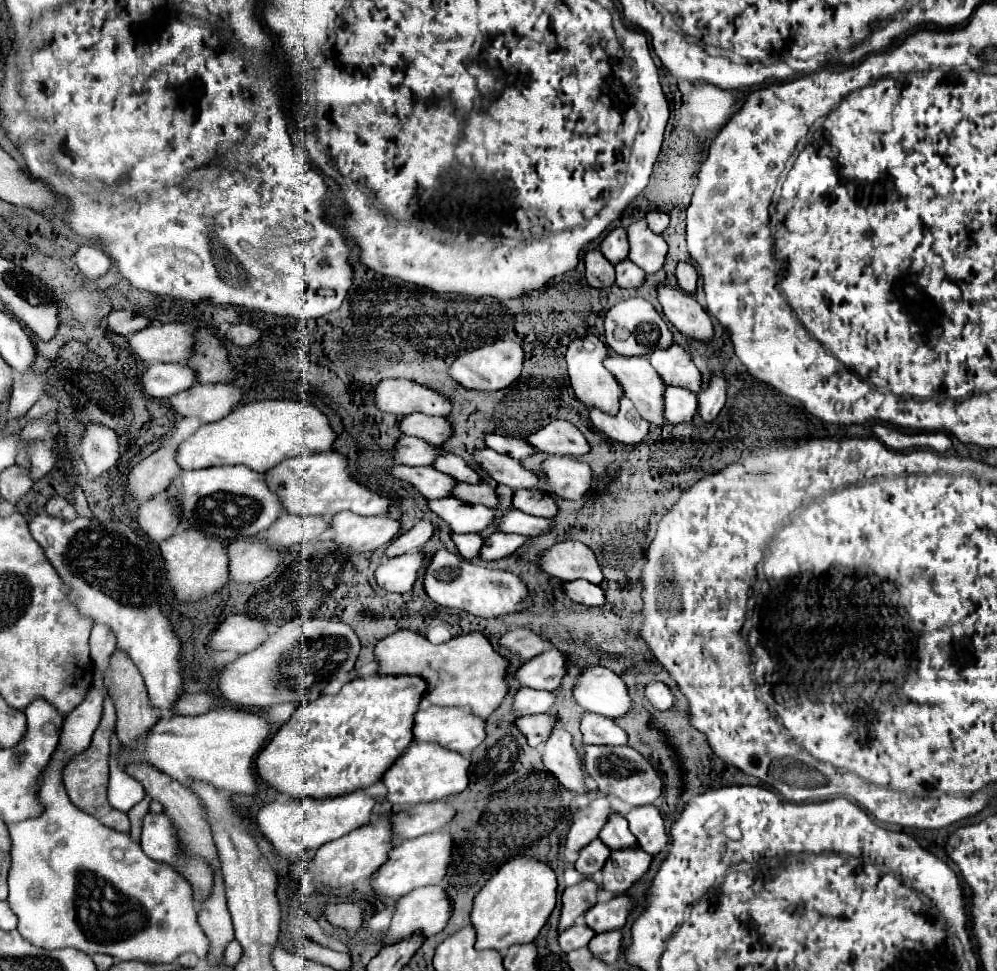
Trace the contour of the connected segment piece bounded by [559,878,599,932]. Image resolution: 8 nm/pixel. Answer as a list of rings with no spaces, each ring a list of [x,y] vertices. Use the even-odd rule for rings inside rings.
[[[585,878],[579,884],[563,890],[559,932],[573,926],[573,922],[577,918],[581,918],[585,914],[585,910],[589,910],[589,906],[593,906],[597,902],[597,890],[599,890],[599,886],[591,878]]]

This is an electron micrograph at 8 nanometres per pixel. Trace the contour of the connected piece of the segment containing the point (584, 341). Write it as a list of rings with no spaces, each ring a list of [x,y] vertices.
[[[585,336],[585,338],[575,338],[569,344],[565,358],[567,358],[571,386],[577,398],[585,406],[593,402],[593,406],[601,406],[603,410],[609,410],[609,414],[613,414],[613,410],[617,410],[617,398],[621,398],[621,386],[617,386],[617,380],[605,370],[603,366],[605,354],[609,354],[609,348],[597,336]]]

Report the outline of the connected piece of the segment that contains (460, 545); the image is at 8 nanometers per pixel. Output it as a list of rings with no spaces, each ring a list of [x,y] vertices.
[[[451,534],[451,540],[455,542],[459,554],[465,560],[477,558],[477,550],[481,548],[481,542],[483,542],[483,538],[479,534]]]

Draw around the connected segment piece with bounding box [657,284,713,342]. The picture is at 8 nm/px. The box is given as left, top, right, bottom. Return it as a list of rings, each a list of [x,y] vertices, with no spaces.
[[[667,284],[657,286],[657,298],[663,308],[665,318],[685,336],[697,340],[711,340],[713,324],[709,314],[691,298],[685,296],[683,290],[671,288]]]

